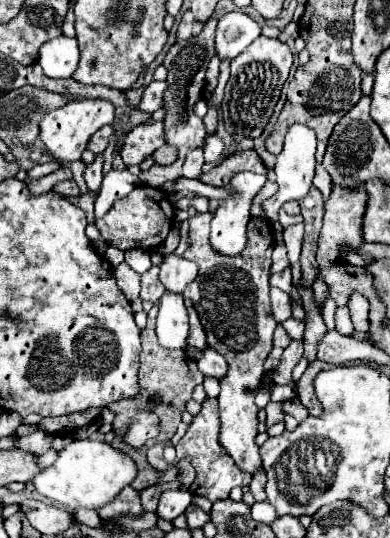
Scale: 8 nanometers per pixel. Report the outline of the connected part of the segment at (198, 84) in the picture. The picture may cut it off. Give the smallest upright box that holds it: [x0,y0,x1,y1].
[149,18,217,186]

